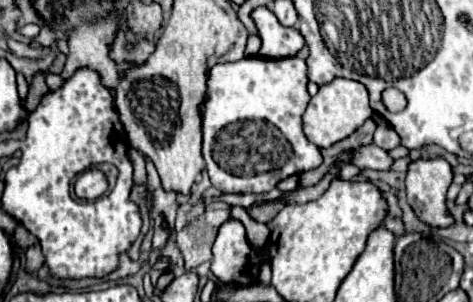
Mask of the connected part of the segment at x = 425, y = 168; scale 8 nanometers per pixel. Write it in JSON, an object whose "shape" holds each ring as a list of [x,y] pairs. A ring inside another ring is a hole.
{"shape":[[[442,157],[416,159],[408,165],[406,193],[416,217],[428,225],[446,227],[452,223],[446,209],[446,191],[452,183],[452,169]]]}

